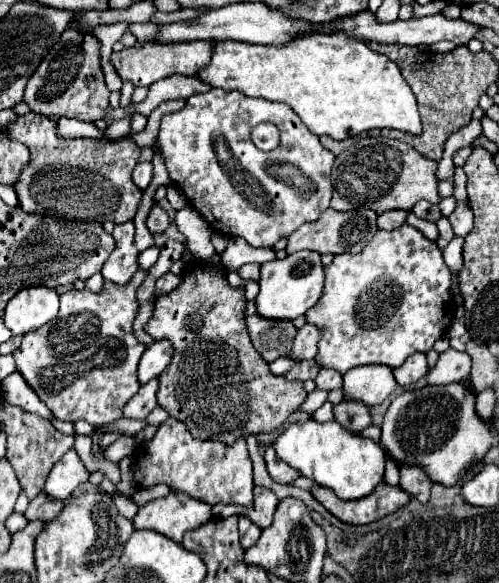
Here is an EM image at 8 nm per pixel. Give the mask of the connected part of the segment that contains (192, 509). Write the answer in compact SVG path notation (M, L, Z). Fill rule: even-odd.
M172 491L164 499L150 501L138 507L134 517L134 529L150 529L170 537L176 543L182 543L186 531L192 531L204 525L212 517L212 507L204 501L198 501L186 493Z

